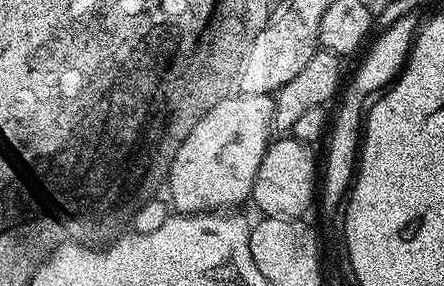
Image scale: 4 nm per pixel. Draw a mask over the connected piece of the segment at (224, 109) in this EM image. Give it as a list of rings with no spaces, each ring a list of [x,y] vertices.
[[[247,92],[243,97],[228,95],[220,103],[216,103],[216,107],[212,107],[212,111],[208,111],[202,116],[200,123],[189,126],[188,132],[176,145],[172,160],[168,165],[169,204],[179,214],[185,215],[187,213],[230,211],[238,207],[241,201],[249,202],[254,192],[256,171],[260,171],[260,163],[272,140],[273,124],[273,96],[252,95]]]

